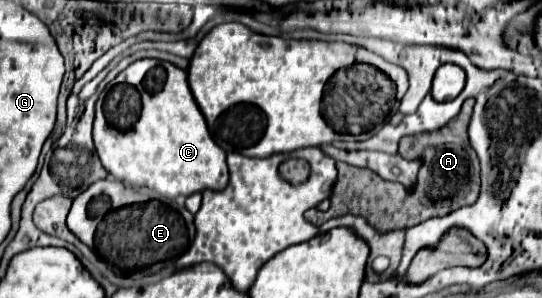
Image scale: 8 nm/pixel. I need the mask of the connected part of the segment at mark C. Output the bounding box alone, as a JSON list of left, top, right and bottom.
[94,58,226,198]

